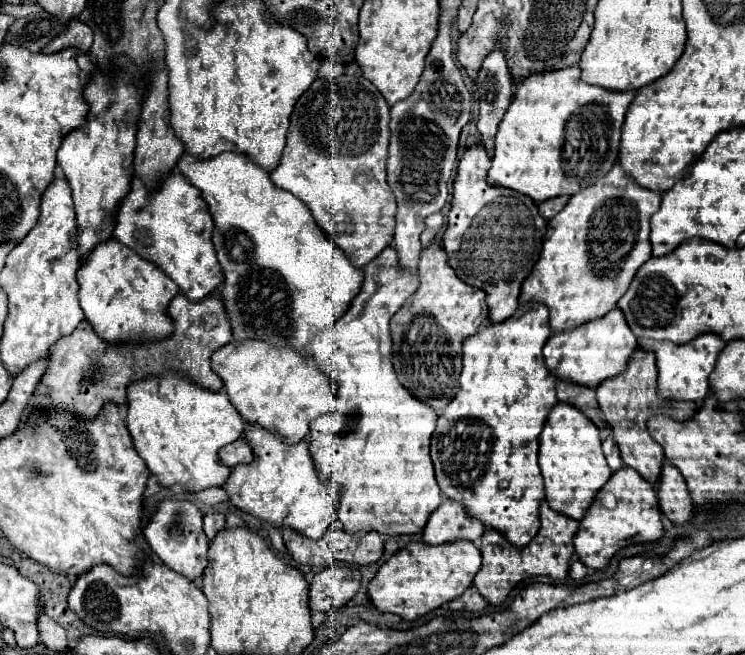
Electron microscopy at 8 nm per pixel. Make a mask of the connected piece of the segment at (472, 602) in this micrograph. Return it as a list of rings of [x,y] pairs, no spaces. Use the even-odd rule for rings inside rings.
[[[471,585],[463,595],[459,595],[457,599],[453,599],[449,603],[449,607],[455,609],[455,611],[473,611],[473,613],[479,613],[479,611],[483,611],[487,607],[487,601]]]

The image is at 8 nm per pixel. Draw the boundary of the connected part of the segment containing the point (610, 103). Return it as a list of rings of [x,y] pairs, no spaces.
[[[579,65],[563,67],[557,71],[531,73],[517,85],[515,97],[501,121],[495,137],[495,155],[487,183],[525,193],[535,199],[535,203],[557,195],[573,195],[579,189],[593,185],[613,167],[619,157],[623,117],[635,95],[637,91],[609,91],[599,85],[583,83]]]

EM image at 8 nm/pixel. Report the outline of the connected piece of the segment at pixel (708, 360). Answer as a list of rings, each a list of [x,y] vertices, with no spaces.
[[[705,333],[697,339],[675,345],[675,343],[653,343],[651,339],[639,339],[639,347],[647,351],[655,351],[657,369],[659,369],[659,395],[665,399],[687,399],[687,401],[701,401],[709,391],[709,375],[715,369],[717,357],[725,347],[725,341],[717,333]]]

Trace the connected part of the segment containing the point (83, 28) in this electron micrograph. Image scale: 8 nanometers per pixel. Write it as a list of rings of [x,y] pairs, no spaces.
[[[71,19],[67,29],[57,39],[53,39],[53,43],[49,43],[49,47],[45,47],[43,53],[55,53],[67,47],[75,47],[83,53],[89,53],[91,43],[93,43],[93,33],[89,31],[89,27],[77,19]]]

